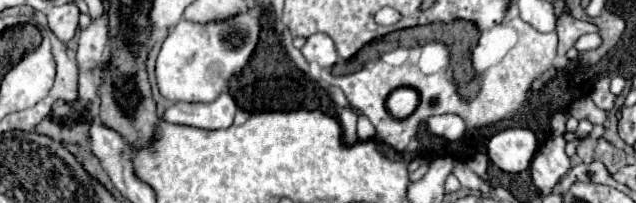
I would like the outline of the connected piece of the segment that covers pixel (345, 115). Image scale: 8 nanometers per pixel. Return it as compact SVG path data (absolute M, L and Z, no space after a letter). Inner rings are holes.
M351 108L339 110L339 122L343 126L343 142L347 146L359 142L359 136L357 136L357 114L353 114Z

